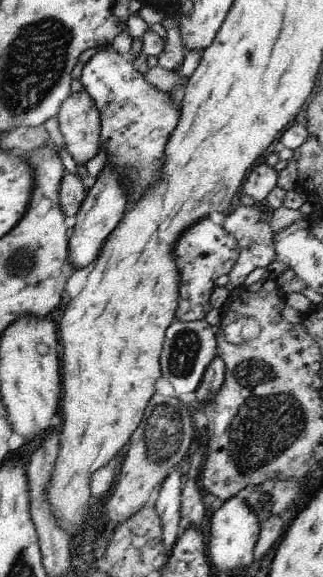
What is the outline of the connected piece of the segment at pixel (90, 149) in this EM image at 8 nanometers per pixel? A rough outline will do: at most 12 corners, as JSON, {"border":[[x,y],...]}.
{"border":[[82,87],[59,105],[64,148],[83,165],[96,155],[99,115]]}

